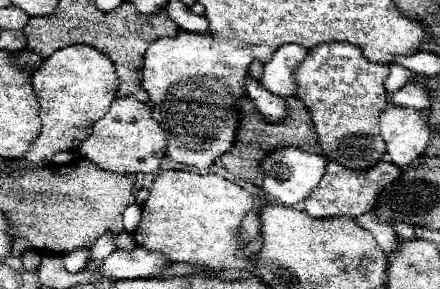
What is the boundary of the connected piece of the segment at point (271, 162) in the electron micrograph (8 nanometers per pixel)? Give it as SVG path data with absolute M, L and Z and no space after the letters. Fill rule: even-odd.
M285 147L281 151L271 151L263 161L261 169L265 171L263 179L263 191L269 195L271 201L277 201L281 205L295 205L303 201L319 183L323 177L327 159L325 155L313 155L307 151L301 151L297 147Z

